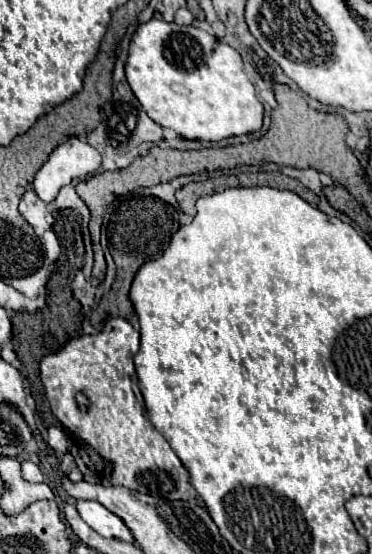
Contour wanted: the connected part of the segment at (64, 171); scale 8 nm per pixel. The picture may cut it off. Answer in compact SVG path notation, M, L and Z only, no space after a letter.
M69 137L49 155L47 163L37 171L33 181L35 193L43 201L51 203L63 185L69 185L73 179L87 177L95 173L99 167L99 151L77 137Z

